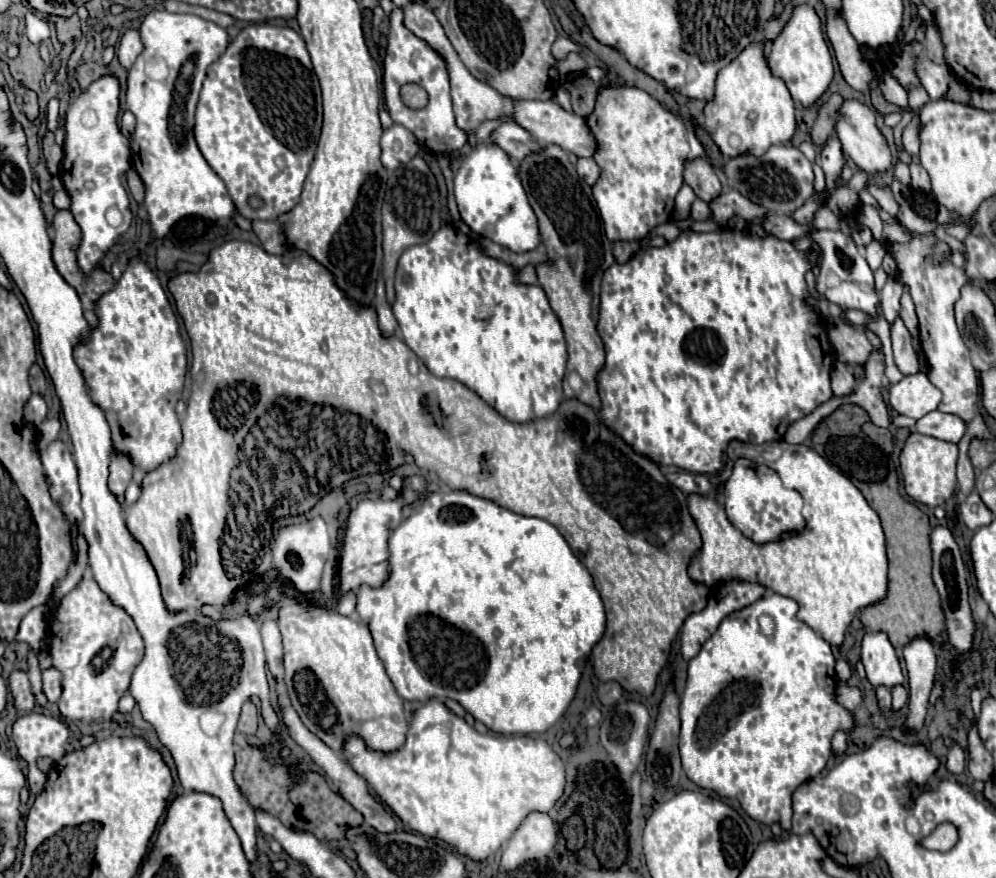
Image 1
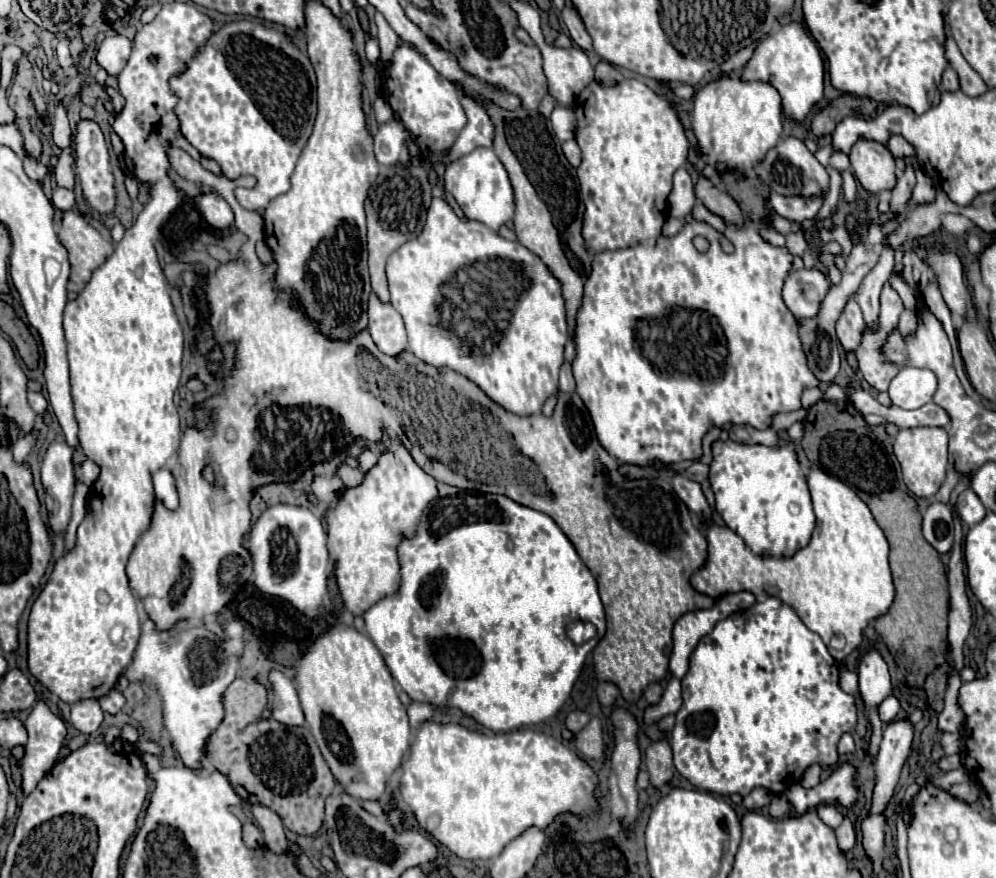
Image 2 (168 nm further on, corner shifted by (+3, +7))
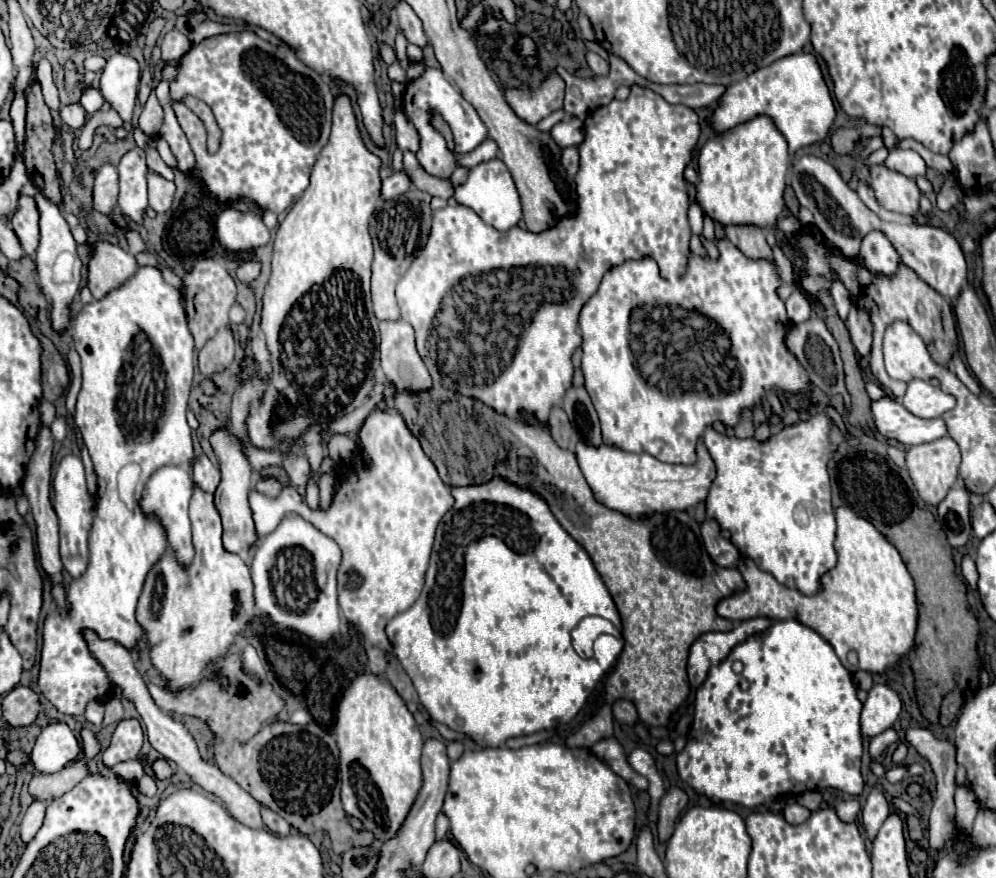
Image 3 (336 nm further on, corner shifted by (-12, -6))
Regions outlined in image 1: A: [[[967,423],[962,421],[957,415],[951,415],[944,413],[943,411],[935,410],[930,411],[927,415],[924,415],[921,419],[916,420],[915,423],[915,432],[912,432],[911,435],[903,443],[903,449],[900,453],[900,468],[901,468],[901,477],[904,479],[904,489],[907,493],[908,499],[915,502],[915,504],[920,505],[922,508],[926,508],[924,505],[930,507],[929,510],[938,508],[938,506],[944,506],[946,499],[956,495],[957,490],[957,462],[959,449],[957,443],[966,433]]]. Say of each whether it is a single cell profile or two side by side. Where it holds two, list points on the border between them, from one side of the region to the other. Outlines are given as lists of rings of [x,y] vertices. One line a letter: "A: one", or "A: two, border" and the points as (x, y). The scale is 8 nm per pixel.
A: two, border (915, 432), (921, 432), (956, 443)

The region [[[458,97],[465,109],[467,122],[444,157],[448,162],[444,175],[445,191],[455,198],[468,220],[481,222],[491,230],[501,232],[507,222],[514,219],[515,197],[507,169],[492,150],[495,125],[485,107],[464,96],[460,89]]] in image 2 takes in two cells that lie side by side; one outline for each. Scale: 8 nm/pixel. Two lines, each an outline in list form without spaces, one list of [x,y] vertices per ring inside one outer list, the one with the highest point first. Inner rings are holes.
[[[458,89],[458,97],[465,109],[467,122],[453,147],[448,149],[444,157],[444,161],[448,163],[456,161],[479,147],[492,148],[494,144],[495,125],[485,107],[477,105],[472,98],[464,96],[460,89]]]
[[[479,147],[469,154],[450,162],[445,169],[445,191],[459,204],[468,220],[485,224],[493,231],[501,232],[507,222],[513,221],[515,197],[513,186],[501,160],[492,148]]]

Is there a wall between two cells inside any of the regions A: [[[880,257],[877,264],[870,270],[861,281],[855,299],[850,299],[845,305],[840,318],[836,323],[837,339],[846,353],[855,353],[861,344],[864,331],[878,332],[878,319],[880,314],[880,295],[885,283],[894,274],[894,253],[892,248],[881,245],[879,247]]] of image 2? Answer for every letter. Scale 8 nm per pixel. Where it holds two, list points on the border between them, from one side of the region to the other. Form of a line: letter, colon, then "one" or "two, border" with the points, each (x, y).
A: two, border (854, 300), (860, 308), (862, 320), (867, 329)

